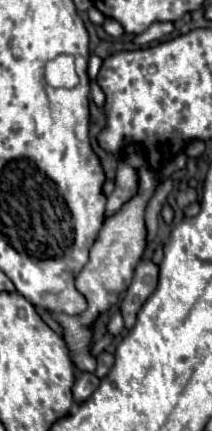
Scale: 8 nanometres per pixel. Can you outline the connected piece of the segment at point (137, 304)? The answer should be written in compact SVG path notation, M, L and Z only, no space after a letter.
M141 259L139 265L135 267L133 283L129 285L129 289L123 297L123 303L121 303L121 313L123 313L127 329L131 329L135 325L135 319L137 319L137 313L139 313L141 305L155 291L157 275L159 275L159 267L153 261Z

